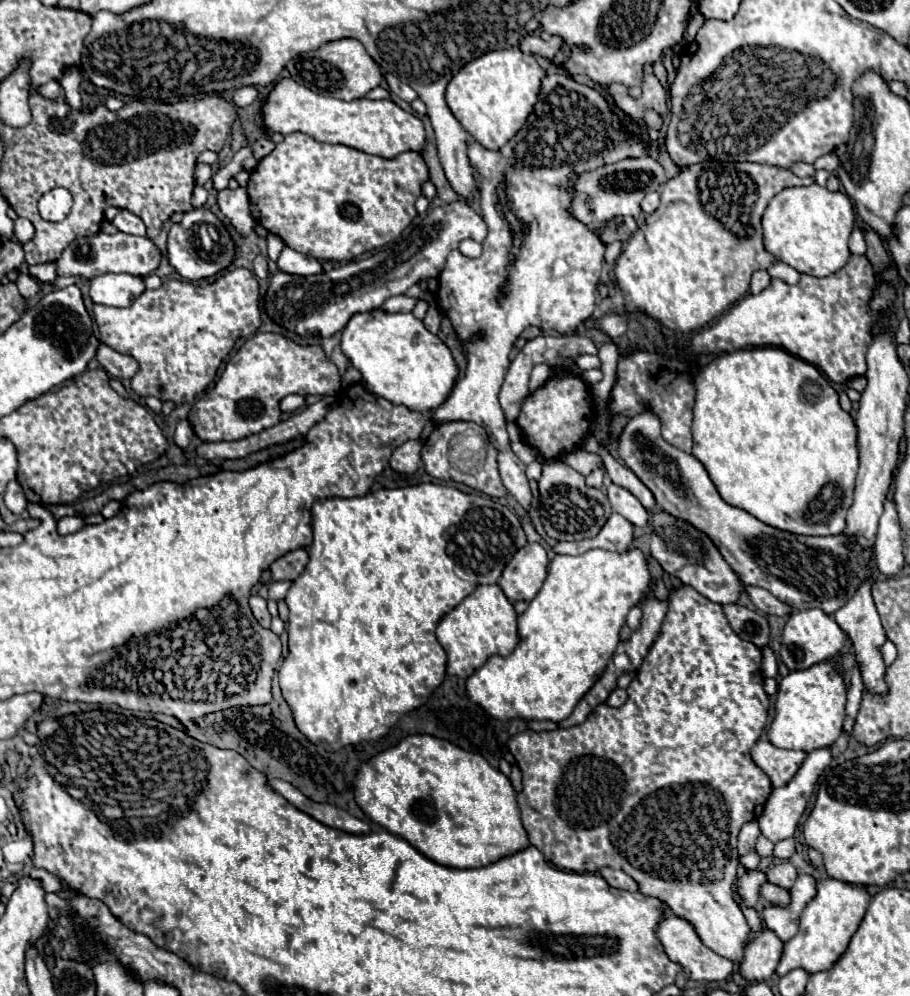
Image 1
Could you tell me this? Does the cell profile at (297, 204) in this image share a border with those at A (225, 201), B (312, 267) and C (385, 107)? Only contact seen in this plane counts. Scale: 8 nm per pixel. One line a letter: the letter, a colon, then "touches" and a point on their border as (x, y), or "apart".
A: touches (248, 207)
B: touches (303, 253)
C: touches (352, 147)

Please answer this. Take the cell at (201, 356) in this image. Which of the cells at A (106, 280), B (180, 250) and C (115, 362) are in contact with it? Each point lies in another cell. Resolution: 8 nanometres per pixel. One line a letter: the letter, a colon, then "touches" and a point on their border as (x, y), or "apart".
A: touches (119, 307)
B: touches (186, 279)
C: touches (123, 353)

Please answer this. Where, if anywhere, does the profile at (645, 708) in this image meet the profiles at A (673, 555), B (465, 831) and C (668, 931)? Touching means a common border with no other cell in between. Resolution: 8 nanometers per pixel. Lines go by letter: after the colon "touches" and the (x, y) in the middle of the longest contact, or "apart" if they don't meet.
A: touches (702, 594)
B: touches (520, 818)
C: touches (699, 937)

